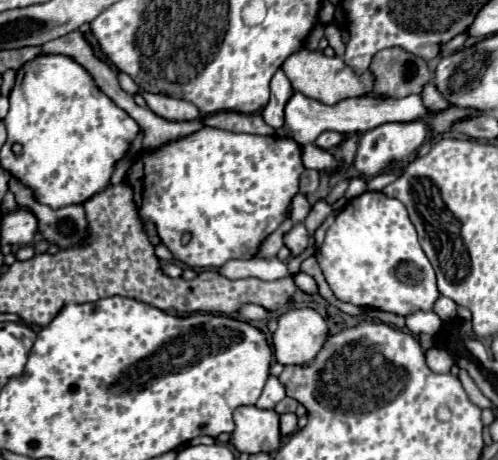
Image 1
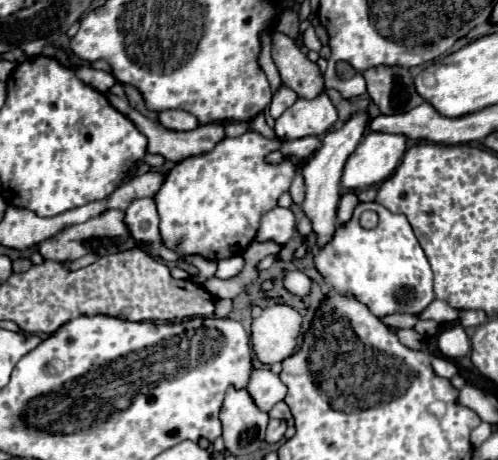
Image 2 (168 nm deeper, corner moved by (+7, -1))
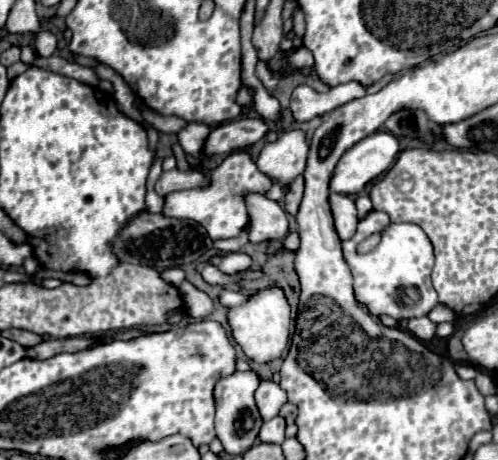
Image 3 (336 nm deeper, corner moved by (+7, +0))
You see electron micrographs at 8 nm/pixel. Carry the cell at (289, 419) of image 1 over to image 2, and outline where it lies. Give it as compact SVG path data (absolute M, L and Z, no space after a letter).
M269 420L265 442L269 442L269 444L279 442L283 438L283 434L285 434L285 420Z

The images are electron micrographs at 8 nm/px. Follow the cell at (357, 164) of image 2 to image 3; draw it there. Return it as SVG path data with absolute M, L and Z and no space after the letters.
M377 131L365 139L361 139L357 145L353 145L337 163L333 179L331 179L331 191L335 193L343 193L343 195L357 195L365 189L365 185L369 181L373 181L375 177L379 177L381 173L385 173L393 161L397 159L399 153L399 141L393 133L387 131Z

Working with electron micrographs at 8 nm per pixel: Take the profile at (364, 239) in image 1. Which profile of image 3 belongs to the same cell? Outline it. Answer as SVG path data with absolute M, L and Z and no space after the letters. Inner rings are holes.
M369 211L357 225L351 239L343 241L343 257L353 273L357 301L363 303L373 315L389 315L397 321L423 317L437 305L437 293L431 285L433 247L419 225L391 223L387 213ZM373 233L381 233L381 243L369 253L357 253L357 245Z

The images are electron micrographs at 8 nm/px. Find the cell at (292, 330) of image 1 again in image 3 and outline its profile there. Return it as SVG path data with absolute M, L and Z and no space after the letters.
M267 289L253 295L245 305L229 311L229 323L233 339L241 345L245 355L255 363L269 363L279 359L289 345L291 337L291 307L281 289Z

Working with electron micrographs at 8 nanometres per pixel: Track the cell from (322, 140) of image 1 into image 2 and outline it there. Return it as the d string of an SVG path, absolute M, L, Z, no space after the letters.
M303 136L297 140L283 140L281 146L271 152L265 160L269 164L281 164L283 160L295 160L295 162L303 162L307 160L319 146L319 140L315 136Z

